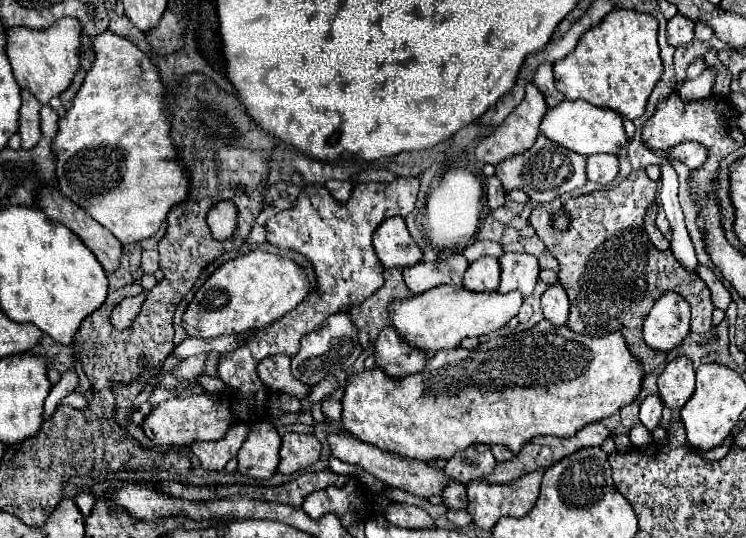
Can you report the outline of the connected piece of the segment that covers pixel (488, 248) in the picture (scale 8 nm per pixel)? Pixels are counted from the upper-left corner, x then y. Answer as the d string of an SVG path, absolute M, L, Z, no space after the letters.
M475 240L473 244L465 246L463 248L463 256L469 260L469 262L475 262L477 258L481 256L493 256L493 258L499 258L503 254L503 248L499 242L491 242L491 240Z

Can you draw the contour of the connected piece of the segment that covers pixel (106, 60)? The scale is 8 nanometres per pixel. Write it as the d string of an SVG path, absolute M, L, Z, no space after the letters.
M109 30L93 38L93 48L97 56L93 68L87 72L71 110L59 120L59 132L53 142L57 180L63 196L81 206L123 246L127 246L149 238L159 230L169 210L187 198L189 178L169 136L171 118L165 108L167 88L159 78L159 68L133 42Z

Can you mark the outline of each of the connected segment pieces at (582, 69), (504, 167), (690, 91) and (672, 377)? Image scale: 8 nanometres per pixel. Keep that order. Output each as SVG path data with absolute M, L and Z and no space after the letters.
M613 10L603 22L587 30L577 48L553 64L555 86L567 100L585 100L601 108L611 108L625 118L639 118L647 98L663 74L657 46L659 22L645 12Z
M543 134L537 136L537 142L521 156L513 156L497 166L497 176L503 182L503 188L509 192L511 188L523 188L523 186L561 186L561 194L577 190L585 186L587 172L585 172L585 156L575 154L573 150L561 148L559 144L553 144Z
M707 68L707 70L705 70L703 74L699 74L697 78L687 80L677 92L679 92L681 100L685 100L685 102L709 98L709 96L711 96L711 90L713 90L713 84L715 84L715 78L717 78L717 74L715 74L711 68Z
M679 356L671 360L657 380L659 396L667 408L683 408L695 390L695 370L691 360Z

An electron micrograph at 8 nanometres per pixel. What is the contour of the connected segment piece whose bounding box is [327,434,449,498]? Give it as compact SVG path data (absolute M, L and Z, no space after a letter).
M327 434L327 442L329 442L329 448L331 448L333 456L337 456L341 462L361 466L367 474L379 478L387 486L411 492L411 494L415 494L419 498L429 498L433 494L441 494L449 484L449 476L443 470L439 470L435 466L429 466L427 462L409 460L407 456L393 456L393 452L381 452L381 448L377 448L373 444L365 444L365 442L357 440L355 436Z

